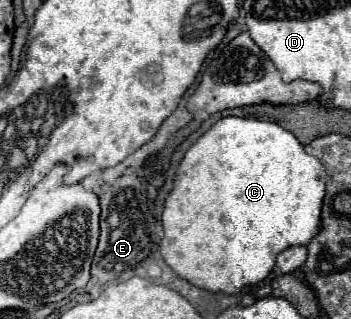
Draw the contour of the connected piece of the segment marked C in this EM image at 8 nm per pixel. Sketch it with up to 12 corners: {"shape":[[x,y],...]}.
{"shape":[[269,120],[185,152],[161,256],[239,294],[319,234],[325,170]]}

